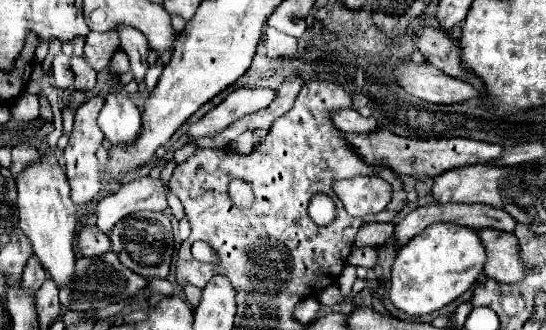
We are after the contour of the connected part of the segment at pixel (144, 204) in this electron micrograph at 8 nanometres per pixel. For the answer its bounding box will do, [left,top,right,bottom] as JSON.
[94,176,168,232]

